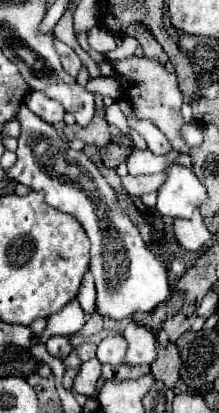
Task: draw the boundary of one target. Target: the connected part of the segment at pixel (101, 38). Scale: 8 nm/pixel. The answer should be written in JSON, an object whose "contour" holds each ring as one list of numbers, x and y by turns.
{"contour":[[95,25,93,29,87,31,87,43,89,43,91,49,95,49,99,53,107,53,107,51,115,49,113,33,103,25]]}

